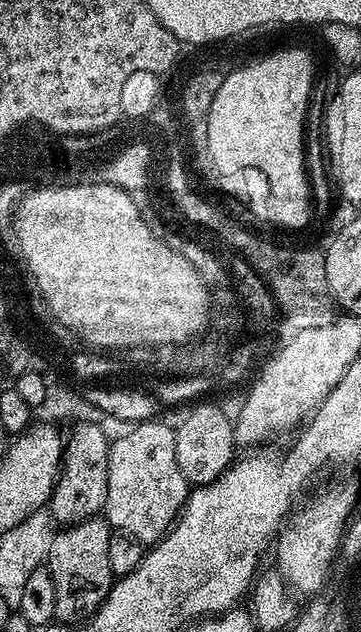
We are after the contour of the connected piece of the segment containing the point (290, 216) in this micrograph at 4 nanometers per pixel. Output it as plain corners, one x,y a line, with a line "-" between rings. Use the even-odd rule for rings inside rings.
281,49
278,53
269,53
250,65
241,65
234,73
226,72
221,78
219,91
215,91
215,103
211,103
211,116
209,117
209,145
211,156
217,157
217,169
221,173
233,173
233,169
241,169
241,165
257,165
259,171
265,172
265,178
269,185
273,185
271,196
271,216
275,218
275,225
284,225
287,229
301,229
309,221
309,209
311,210
310,182
306,174
305,165
305,115
308,111
309,93
313,89
315,76
313,76
313,57
305,49

